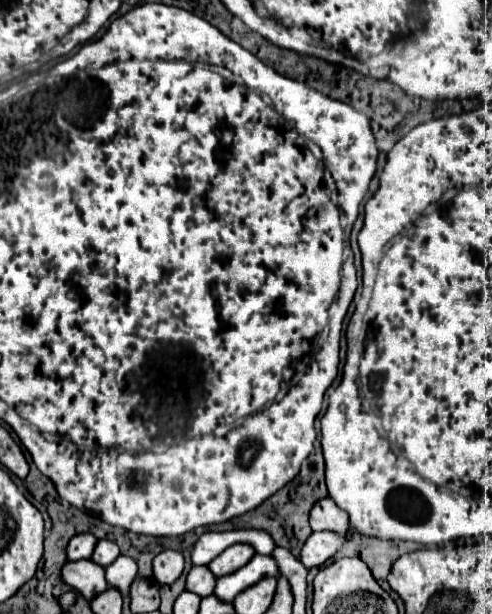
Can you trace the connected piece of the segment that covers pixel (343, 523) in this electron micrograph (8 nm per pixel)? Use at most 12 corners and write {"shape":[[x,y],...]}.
{"shape":[[327,496],[311,508],[313,530],[347,532],[347,514]]}

